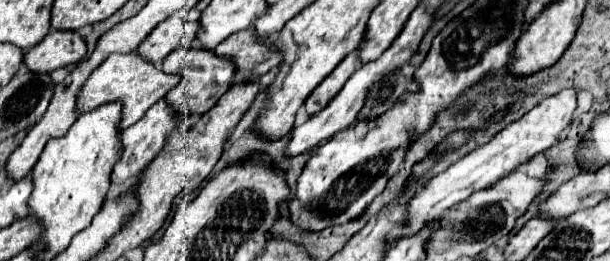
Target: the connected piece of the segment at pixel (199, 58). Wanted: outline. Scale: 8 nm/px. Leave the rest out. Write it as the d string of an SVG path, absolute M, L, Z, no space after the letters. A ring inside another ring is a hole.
M179 47L171 51L163 61L165 73L181 73L183 81L169 91L167 103L171 103L181 115L193 115L193 113L205 113L209 111L221 95L231 87L231 77L235 75L235 65L229 61L223 61L223 57L215 57L211 49L193 49L193 47Z

